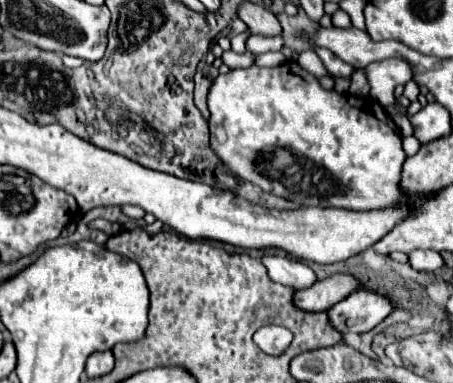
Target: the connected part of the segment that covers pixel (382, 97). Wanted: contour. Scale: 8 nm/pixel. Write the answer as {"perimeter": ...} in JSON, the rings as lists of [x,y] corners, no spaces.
{"perimeter":[[[387,58],[369,64],[365,72],[371,86],[371,98],[377,100],[383,108],[391,104],[391,90],[397,84],[407,84],[409,80],[413,80],[411,64],[407,64],[403,58]]]}

